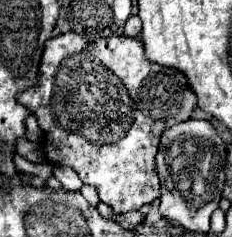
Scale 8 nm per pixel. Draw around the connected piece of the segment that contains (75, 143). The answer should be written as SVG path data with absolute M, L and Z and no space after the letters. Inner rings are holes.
M63 33L63 35L57 35L53 39L49 39L45 43L45 51L43 51L43 57L41 57L41 63L39 63L39 75L37 75L37 83L31 87L31 89L25 89L21 91L21 95L17 95L17 101L25 107L29 107L33 111L33 115L37 117L39 121L39 127L43 131L43 139L45 139L45 147L43 147L43 153L45 153L45 159L47 163L51 165L63 165L63 167L71 167L79 179L85 183L85 185L93 185L99 193L99 199L109 205L113 209L115 215L123 215L131 209L141 209L143 205L147 203L153 203L157 197L159 197L159 189L161 189L161 181L159 181L159 175L157 175L157 165L155 165L155 155L157 155L157 147L159 147L159 141L161 141L161 135L167 127L173 127L175 123L181 123L181 121L187 121L191 117L191 111L195 109L195 103L197 103L197 97L193 95L193 91L189 89L187 85L187 79L183 73L179 71L173 71L173 69L167 69L167 67L161 67L157 63L151 63L145 59L143 55L143 43L139 39L133 39L133 37L107 37L107 39L97 39L97 41L87 41L85 37L81 37L79 33Z

